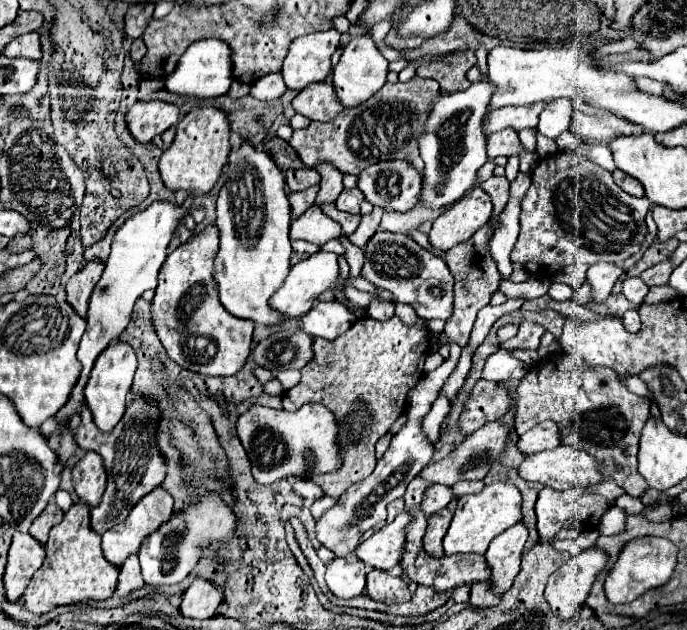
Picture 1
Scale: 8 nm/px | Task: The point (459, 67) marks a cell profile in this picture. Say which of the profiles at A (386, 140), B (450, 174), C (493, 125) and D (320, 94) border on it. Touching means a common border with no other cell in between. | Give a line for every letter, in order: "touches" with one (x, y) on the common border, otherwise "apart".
A: touches (431, 78)
B: touches (457, 90)
C: apart
D: apart

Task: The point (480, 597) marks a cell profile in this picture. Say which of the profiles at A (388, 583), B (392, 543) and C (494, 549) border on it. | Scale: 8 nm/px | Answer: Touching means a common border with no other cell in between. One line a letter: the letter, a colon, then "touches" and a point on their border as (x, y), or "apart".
A: apart
B: apart
C: touches (493, 588)

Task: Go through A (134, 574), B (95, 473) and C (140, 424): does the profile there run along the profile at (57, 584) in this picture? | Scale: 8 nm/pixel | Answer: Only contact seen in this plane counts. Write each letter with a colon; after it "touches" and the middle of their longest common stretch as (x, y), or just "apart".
A: touches (117, 579)
B: touches (86, 504)
C: touches (91, 524)

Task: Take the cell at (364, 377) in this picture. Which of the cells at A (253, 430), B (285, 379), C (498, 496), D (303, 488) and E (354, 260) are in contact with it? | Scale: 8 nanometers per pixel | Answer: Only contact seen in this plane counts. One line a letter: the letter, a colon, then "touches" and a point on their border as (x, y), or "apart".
A: touches (310, 450)
B: touches (298, 383)
C: apart
D: touches (317, 484)
E: apart

